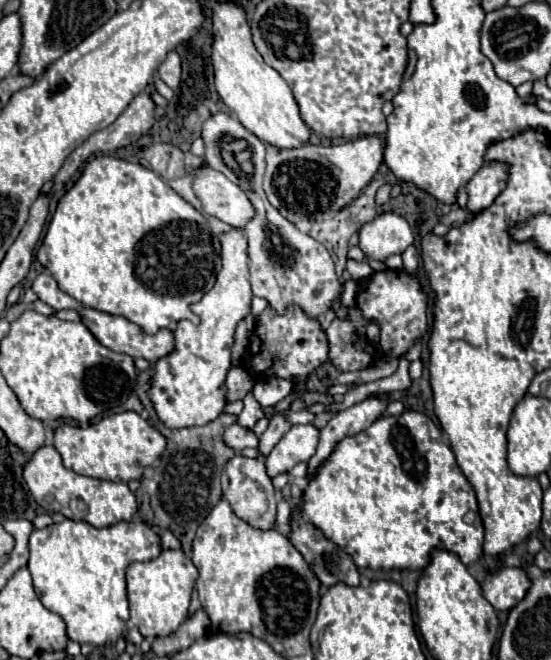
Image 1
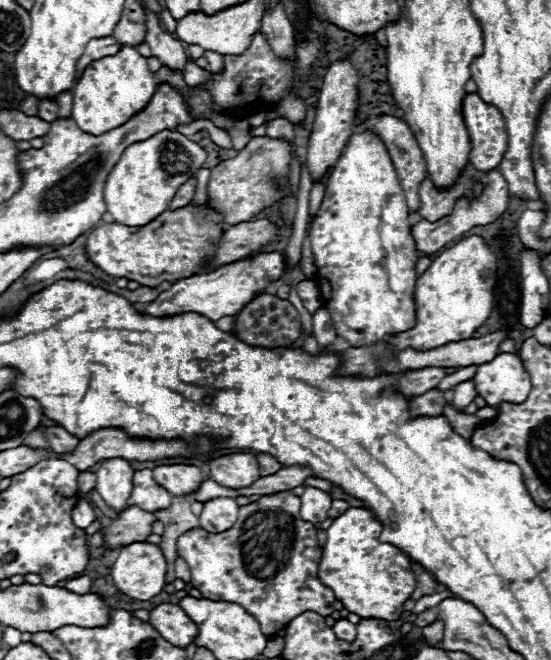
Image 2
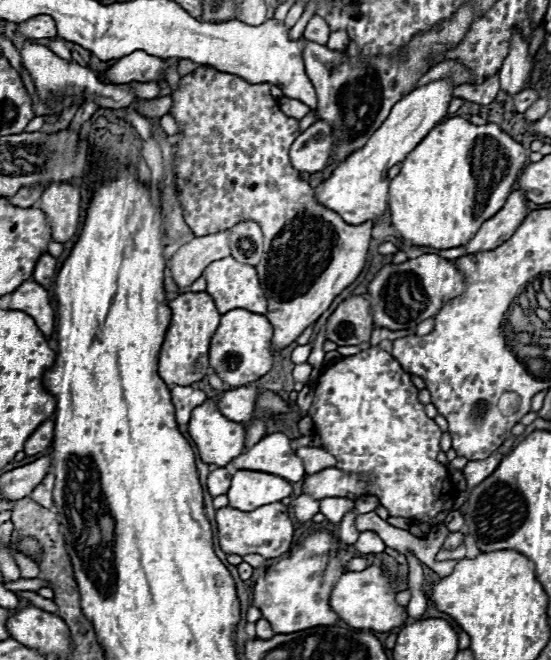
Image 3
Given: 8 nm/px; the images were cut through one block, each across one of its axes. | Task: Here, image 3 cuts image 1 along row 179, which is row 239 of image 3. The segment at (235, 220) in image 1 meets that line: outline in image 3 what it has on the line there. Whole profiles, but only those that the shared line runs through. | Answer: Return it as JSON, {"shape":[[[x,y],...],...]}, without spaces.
{"shape":[[[216,232],[208,236],[196,236],[178,248],[178,252],[170,258],[168,266],[172,270],[172,278],[180,290],[186,290],[196,278],[202,276],[204,268],[216,260],[222,260],[230,254],[228,248],[228,232]]]}

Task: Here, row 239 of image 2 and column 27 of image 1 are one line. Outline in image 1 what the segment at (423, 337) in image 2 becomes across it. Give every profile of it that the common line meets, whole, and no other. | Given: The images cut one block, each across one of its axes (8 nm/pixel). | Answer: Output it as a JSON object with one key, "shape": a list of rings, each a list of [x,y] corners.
{"shape":[[[42,446],[28,466],[24,468],[24,478],[28,482],[28,488],[34,496],[34,500],[46,508],[48,512],[60,512],[70,520],[82,520],[88,522],[96,528],[104,528],[110,524],[116,524],[120,520],[132,520],[132,516],[138,510],[136,496],[128,488],[126,482],[106,482],[106,480],[96,480],[96,478],[86,478],[80,476],[72,470],[66,470],[62,466],[62,458],[56,452],[54,446]]]}

